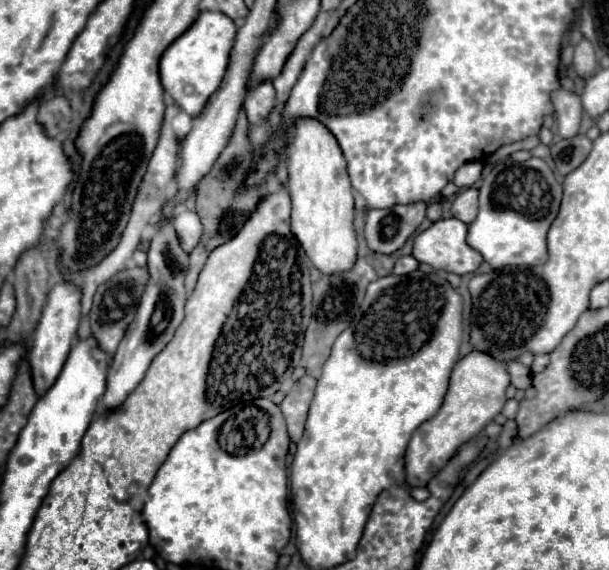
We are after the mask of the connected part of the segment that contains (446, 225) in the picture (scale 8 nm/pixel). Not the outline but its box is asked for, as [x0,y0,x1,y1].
[413,217,483,275]

